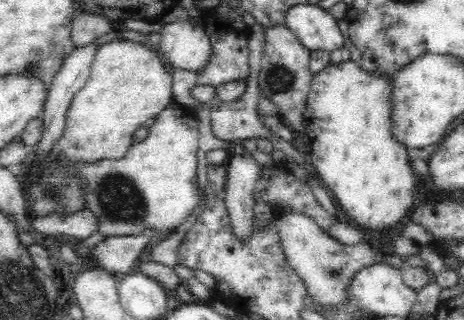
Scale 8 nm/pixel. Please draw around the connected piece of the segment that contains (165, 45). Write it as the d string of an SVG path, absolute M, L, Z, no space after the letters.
M184 20L162 27L159 45L168 64L195 73L209 64L212 45L202 24Z

